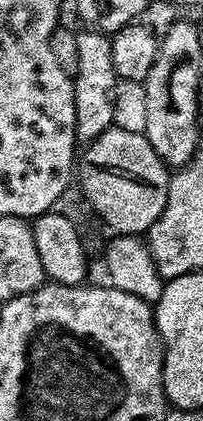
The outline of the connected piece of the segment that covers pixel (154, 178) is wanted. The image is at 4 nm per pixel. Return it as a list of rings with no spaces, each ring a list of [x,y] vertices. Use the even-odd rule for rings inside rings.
[[[115,124],[100,136],[89,139],[86,151],[81,151],[76,162],[76,182],[82,185],[82,194],[90,201],[90,206],[122,236],[142,236],[150,229],[150,225],[158,221],[160,212],[164,212],[164,204],[168,200],[168,184],[171,171],[162,157],[152,148],[145,133],[125,130],[121,124]]]

